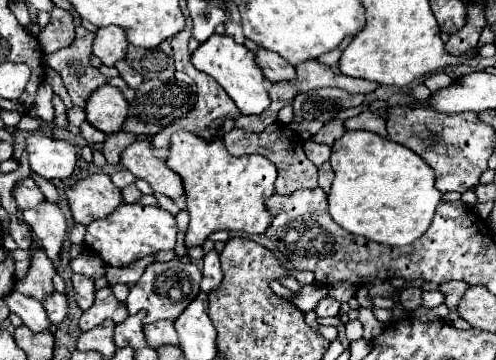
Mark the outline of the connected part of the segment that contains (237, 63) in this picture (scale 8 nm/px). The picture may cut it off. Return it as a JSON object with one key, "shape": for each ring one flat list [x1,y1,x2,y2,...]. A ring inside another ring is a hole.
{"shape":[[213,34,191,54,191,64,197,70,215,78,217,84,229,94,229,98,235,102,235,106,243,116,261,114,269,106,269,94,267,94,269,84,263,78,263,72,259,70,259,66,255,64,253,52,249,52,243,44,237,44,231,36]]}

